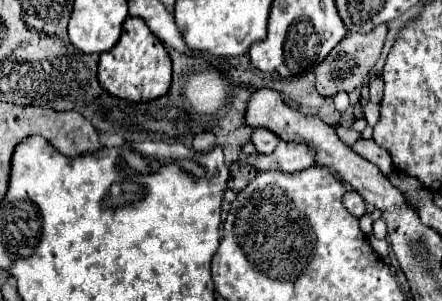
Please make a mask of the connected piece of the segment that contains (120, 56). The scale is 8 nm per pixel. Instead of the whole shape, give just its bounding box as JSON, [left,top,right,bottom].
[98,16,172,102]

